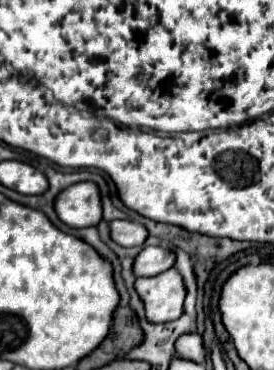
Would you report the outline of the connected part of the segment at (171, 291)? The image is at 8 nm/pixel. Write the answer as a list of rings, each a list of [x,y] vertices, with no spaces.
[[[175,268],[165,270],[163,274],[151,278],[137,278],[135,288],[145,302],[147,320],[151,322],[171,322],[183,314],[185,302],[185,284],[183,276]]]

